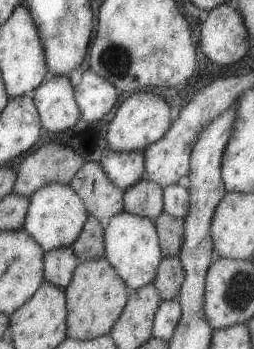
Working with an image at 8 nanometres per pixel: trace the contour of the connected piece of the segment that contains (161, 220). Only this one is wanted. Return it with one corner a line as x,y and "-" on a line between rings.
161,212
154,220
162,257
177,256
182,246
184,230
183,218
169,216

